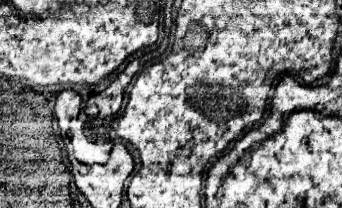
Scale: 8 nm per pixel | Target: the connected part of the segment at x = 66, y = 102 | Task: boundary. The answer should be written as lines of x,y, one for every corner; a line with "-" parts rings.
62,90
56,96
56,108
54,108
54,114
58,118
62,136
66,136
68,124
74,118
74,112
82,112
82,98
80,98
80,94
74,92
74,90

